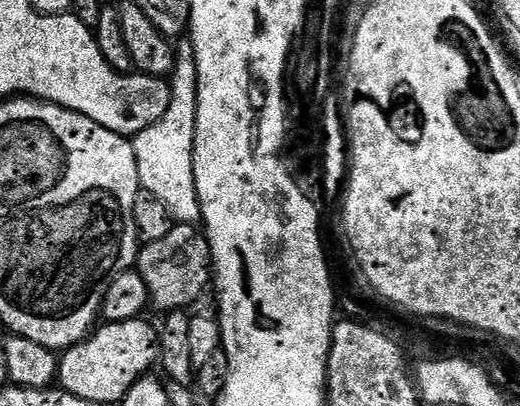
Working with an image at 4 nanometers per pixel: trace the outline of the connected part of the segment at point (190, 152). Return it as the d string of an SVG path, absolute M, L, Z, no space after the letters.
M182 38L178 42L175 49L175 68L169 79L170 104L168 110L154 126L133 135L132 141L134 160L138 163L137 181L142 182L141 189L159 198L168 208L171 219L182 224L194 224L202 216L194 183L194 136L196 131L190 119L190 106L198 103L198 69L195 66L194 46L190 40Z

